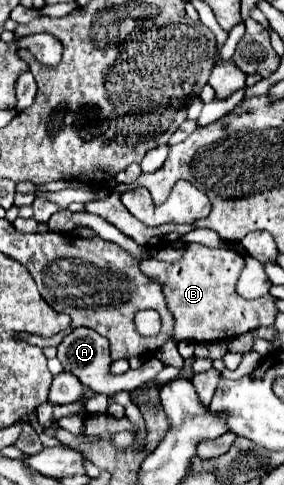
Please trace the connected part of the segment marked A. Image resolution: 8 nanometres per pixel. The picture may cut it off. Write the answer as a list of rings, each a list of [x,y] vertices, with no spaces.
[[[82,326],[82,328],[74,328],[70,334],[64,336],[64,340],[62,340],[60,346],[58,346],[58,360],[62,362],[64,370],[66,370],[66,372],[72,372],[84,386],[92,388],[92,390],[98,392],[98,394],[108,394],[108,396],[112,396],[112,394],[116,394],[116,392],[120,392],[120,390],[132,392],[132,390],[136,390],[136,388],[142,388],[142,386],[146,386],[146,384],[150,384],[150,382],[156,378],[156,374],[164,368],[164,364],[162,364],[156,356],[152,356],[152,358],[144,360],[142,366],[136,368],[136,370],[128,370],[128,372],[122,374],[122,376],[110,374],[110,364],[112,364],[112,360],[110,360],[108,352],[106,352],[106,338],[102,338],[96,330],[84,328],[84,326]]]

